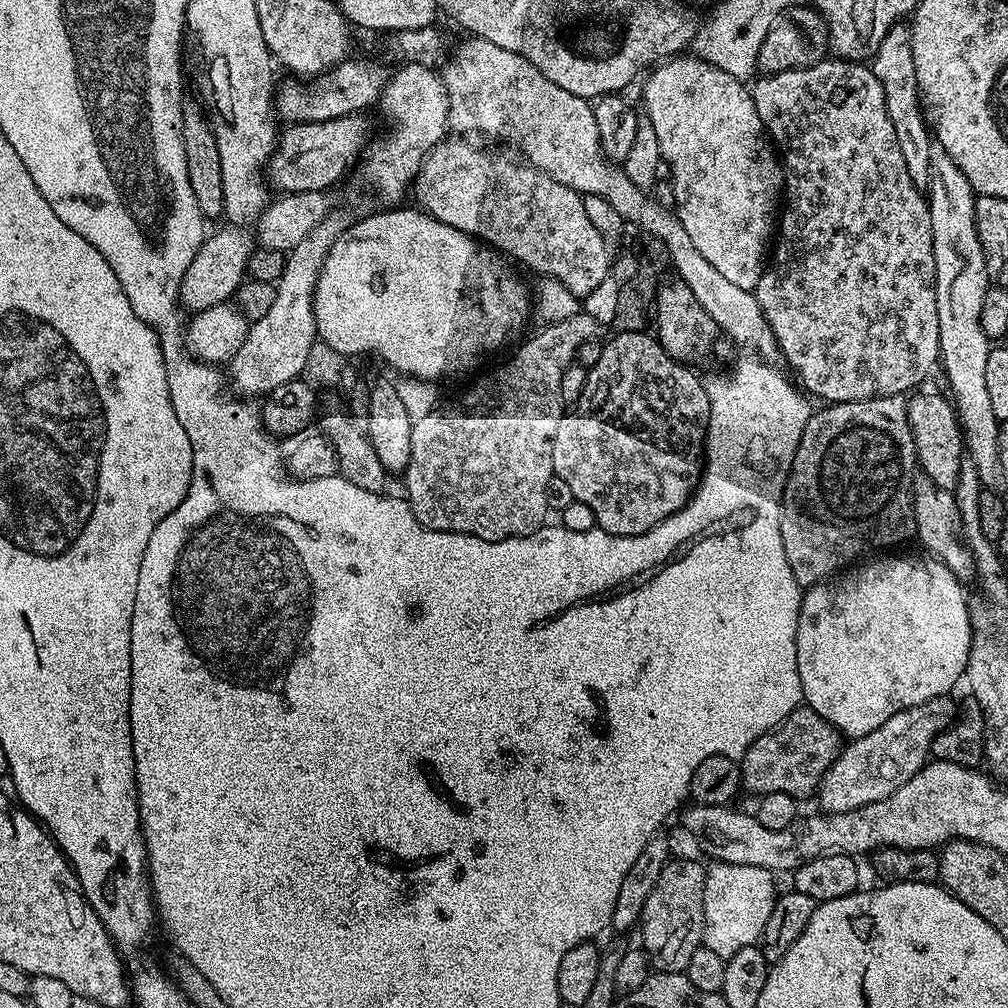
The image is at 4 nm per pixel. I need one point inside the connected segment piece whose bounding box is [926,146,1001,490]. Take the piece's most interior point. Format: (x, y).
(962, 279)

